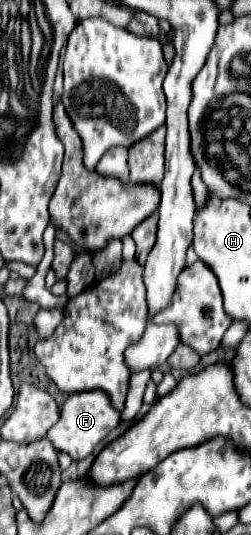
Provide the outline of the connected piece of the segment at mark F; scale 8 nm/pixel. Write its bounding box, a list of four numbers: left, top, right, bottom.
[48,391,122,459]

